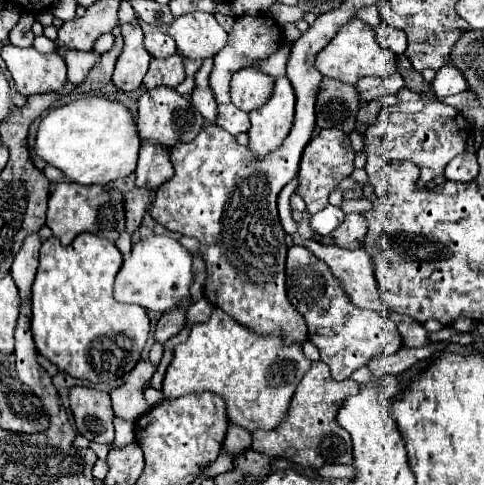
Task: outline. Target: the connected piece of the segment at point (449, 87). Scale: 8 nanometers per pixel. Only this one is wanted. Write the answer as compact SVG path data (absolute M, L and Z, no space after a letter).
M454 64L442 66L442 68L436 72L436 78L434 78L434 82L432 82L432 90L434 90L436 98L442 100L442 98L446 98L446 96L464 92L464 90L466 90L466 78L456 72Z

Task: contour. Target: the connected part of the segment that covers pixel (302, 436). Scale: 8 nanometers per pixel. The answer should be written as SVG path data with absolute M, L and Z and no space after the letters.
M312 362L312 368L304 374L302 382L294 392L294 398L282 424L268 432L254 430L252 448L264 454L286 458L306 468L322 468L326 464L352 464L352 438L344 428L338 426L336 414L344 398L358 392L360 384L356 384L352 378L338 382L330 376L330 368L324 362Z

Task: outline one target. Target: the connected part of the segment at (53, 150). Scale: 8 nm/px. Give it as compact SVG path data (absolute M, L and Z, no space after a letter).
M88 96L74 102L68 102L60 108L54 108L48 112L46 118L42 118L36 134L36 146L34 152L40 156L46 164L58 168L64 172L64 176L76 184L92 186L92 184L108 184L116 178L124 178L136 168L138 160L138 148L140 148L140 136L136 132L136 122L128 108L116 100L108 100L102 96Z

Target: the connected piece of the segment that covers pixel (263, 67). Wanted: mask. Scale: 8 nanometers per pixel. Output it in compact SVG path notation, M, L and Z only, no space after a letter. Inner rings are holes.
M282 46L276 56L260 62L260 64L254 64L254 68L261 70L264 74L270 74L270 76L282 76L284 74L284 68L286 68L286 60L288 60L288 54L290 54L290 48L288 46Z

